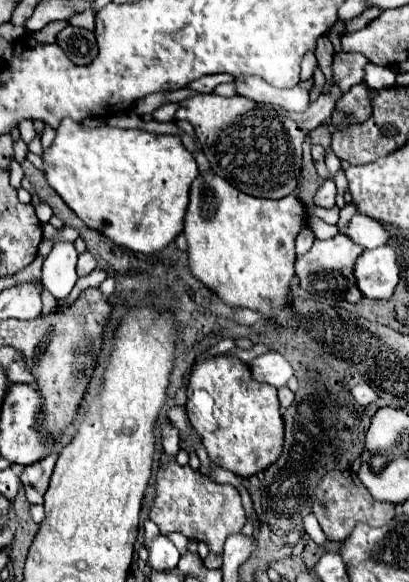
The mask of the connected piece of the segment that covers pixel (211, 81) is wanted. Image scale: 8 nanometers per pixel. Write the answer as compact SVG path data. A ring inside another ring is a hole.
M220 73L220 75L204 75L204 77L196 79L196 81L192 81L188 87L190 89L196 89L200 93L212 93L216 85L220 85L220 83L232 83L232 81L236 81L236 77L234 75L226 75L226 73Z

